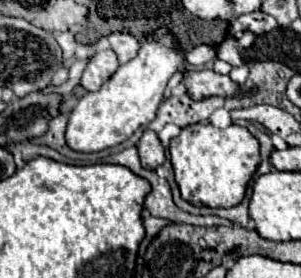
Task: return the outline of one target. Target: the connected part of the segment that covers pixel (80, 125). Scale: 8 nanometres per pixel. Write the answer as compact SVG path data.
M157 30L153 38L145 38L137 58L119 66L119 70L101 86L99 92L87 92L71 112L65 142L75 152L99 152L125 142L139 126L151 122L163 102L163 90L169 78L183 64L183 52L175 50L175 38L165 30Z

